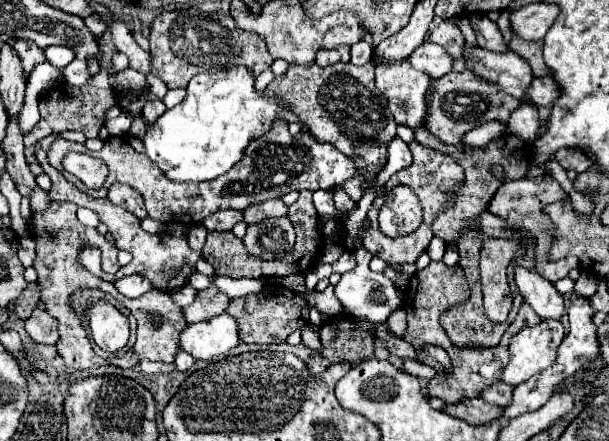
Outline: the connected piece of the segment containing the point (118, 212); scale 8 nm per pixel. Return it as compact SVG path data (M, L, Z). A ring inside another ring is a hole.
M40 139L36 143L36 159L40 161L42 165L42 171L52 179L52 189L50 189L50 199L52 201L72 201L76 203L78 207L88 207L92 209L102 223L106 223L108 231L114 235L116 239L116 247L118 249L124 249L128 251L134 259L130 265L126 267L120 267L120 271L116 273L116 277L126 277L126 275L132 275L132 273L138 273L138 275L144 275L146 279L152 281L154 287L160 287L162 291L174 291L174 289L180 289L184 287L188 275L196 269L196 261L200 257L200 253L194 253L188 243L186 243L186 237L172 237L172 235L166 235L166 233L158 233L158 235L150 235L146 233L142 227L140 227L140 219L136 219L132 213L112 205L108 199L92 199L88 197L86 193L82 193L80 189L76 189L72 183L68 183L54 167L48 165L46 161L46 151L48 151L48 143L44 143L44 139Z

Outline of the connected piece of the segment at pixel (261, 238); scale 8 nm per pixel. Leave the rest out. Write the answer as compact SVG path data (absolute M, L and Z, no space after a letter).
M288 217L264 219L262 223L248 225L244 247L250 255L260 259L280 259L294 247L294 227Z

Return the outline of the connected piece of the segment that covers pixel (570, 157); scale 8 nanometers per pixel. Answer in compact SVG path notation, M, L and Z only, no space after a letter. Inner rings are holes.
M560 149L560 153L554 155L554 161L558 161L562 165L564 171L576 171L576 173L584 173L592 161L576 149Z

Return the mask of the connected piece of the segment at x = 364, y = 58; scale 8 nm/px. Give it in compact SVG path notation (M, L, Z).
M360 41L360 43L354 43L352 45L352 51L350 51L350 55L352 55L352 63L356 63L356 65L364 65L364 63L368 63L370 61L370 45L366 43L366 41Z

